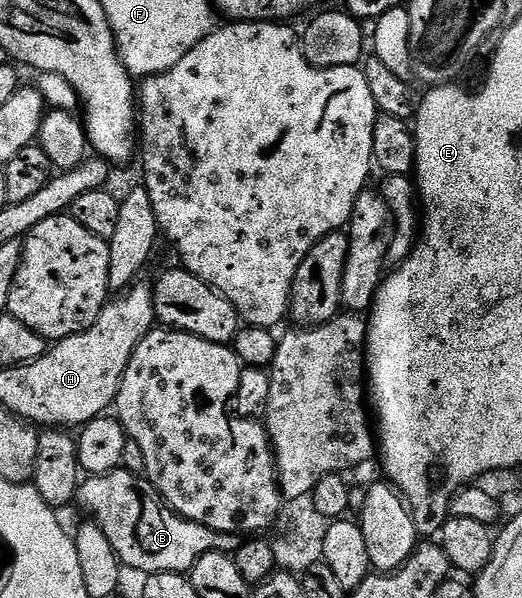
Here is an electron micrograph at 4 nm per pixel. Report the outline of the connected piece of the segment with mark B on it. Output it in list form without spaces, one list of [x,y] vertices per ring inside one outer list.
[[[122,467],[112,469],[110,473],[104,473],[98,477],[89,475],[82,480],[78,491],[77,501],[87,512],[92,520],[107,535],[115,555],[121,560],[126,570],[138,569],[141,575],[152,575],[155,573],[180,573],[188,574],[194,563],[203,555],[214,551],[232,554],[241,545],[242,538],[235,533],[216,533],[214,529],[203,527],[194,521],[188,521],[180,517],[174,509],[166,507],[160,500],[154,499],[155,494],[152,485],[142,479],[136,472],[130,472]]]

